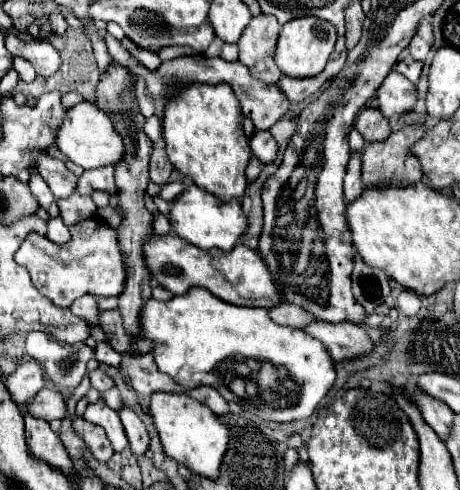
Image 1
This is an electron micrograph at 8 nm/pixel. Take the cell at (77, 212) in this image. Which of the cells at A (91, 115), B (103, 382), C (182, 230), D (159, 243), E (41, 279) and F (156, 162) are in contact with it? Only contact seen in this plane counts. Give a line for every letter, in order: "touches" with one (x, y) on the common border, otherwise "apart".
A: apart
B: apart
C: apart
D: apart
E: touches (82, 219)
F: apart

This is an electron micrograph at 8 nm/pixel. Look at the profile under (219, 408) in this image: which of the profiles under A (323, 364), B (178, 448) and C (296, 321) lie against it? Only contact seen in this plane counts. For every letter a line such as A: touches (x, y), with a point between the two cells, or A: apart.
A: touches (213, 387)
B: touches (204, 404)
C: apart

